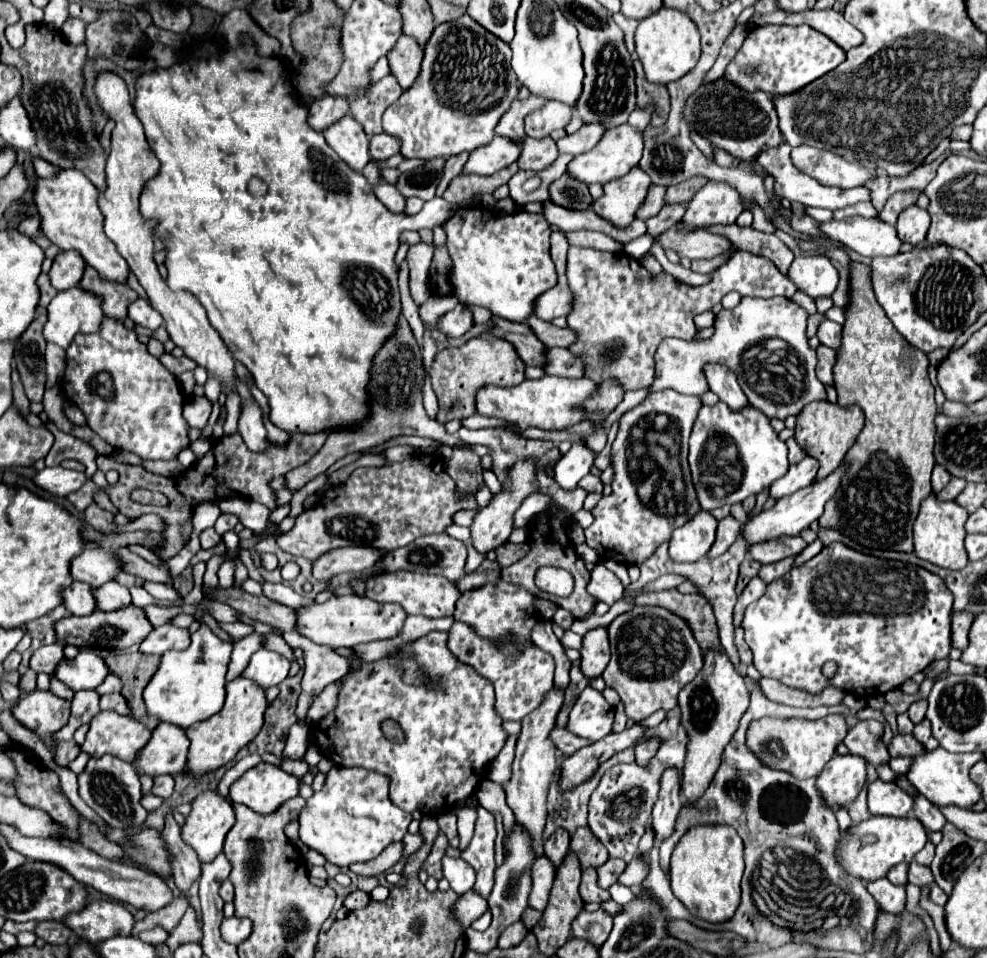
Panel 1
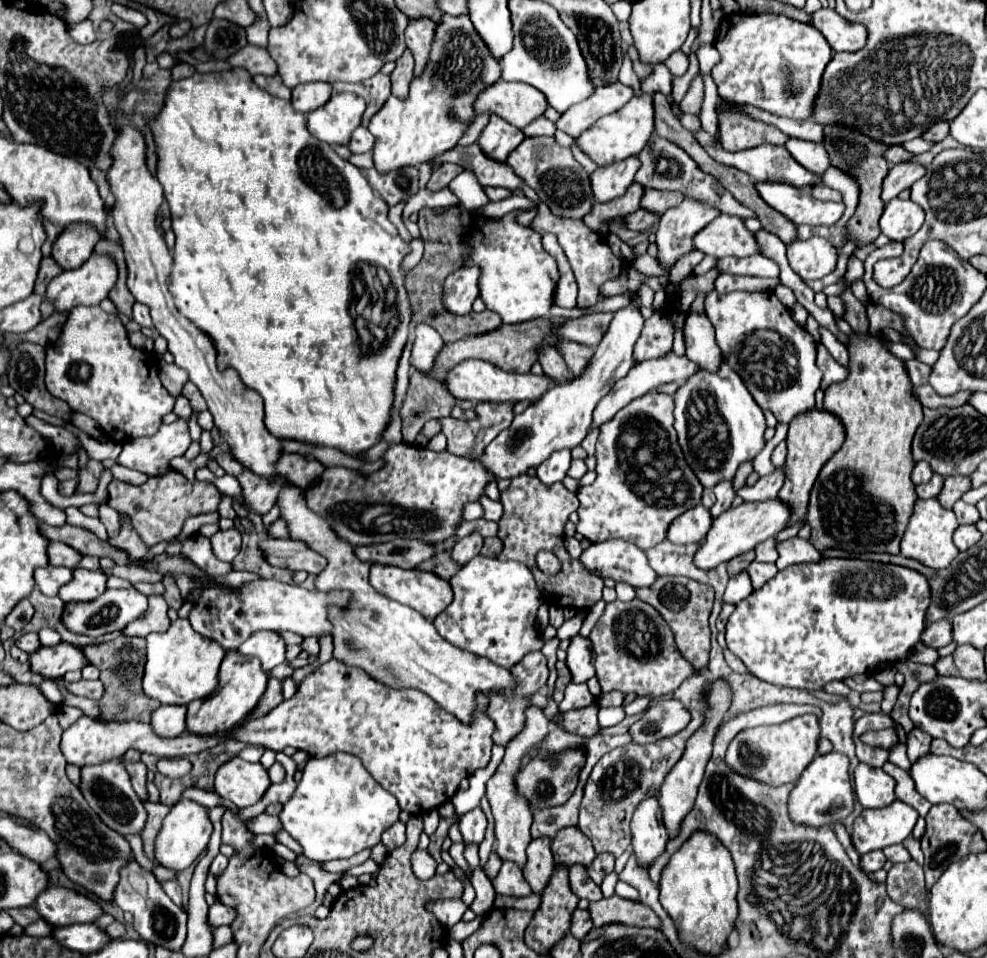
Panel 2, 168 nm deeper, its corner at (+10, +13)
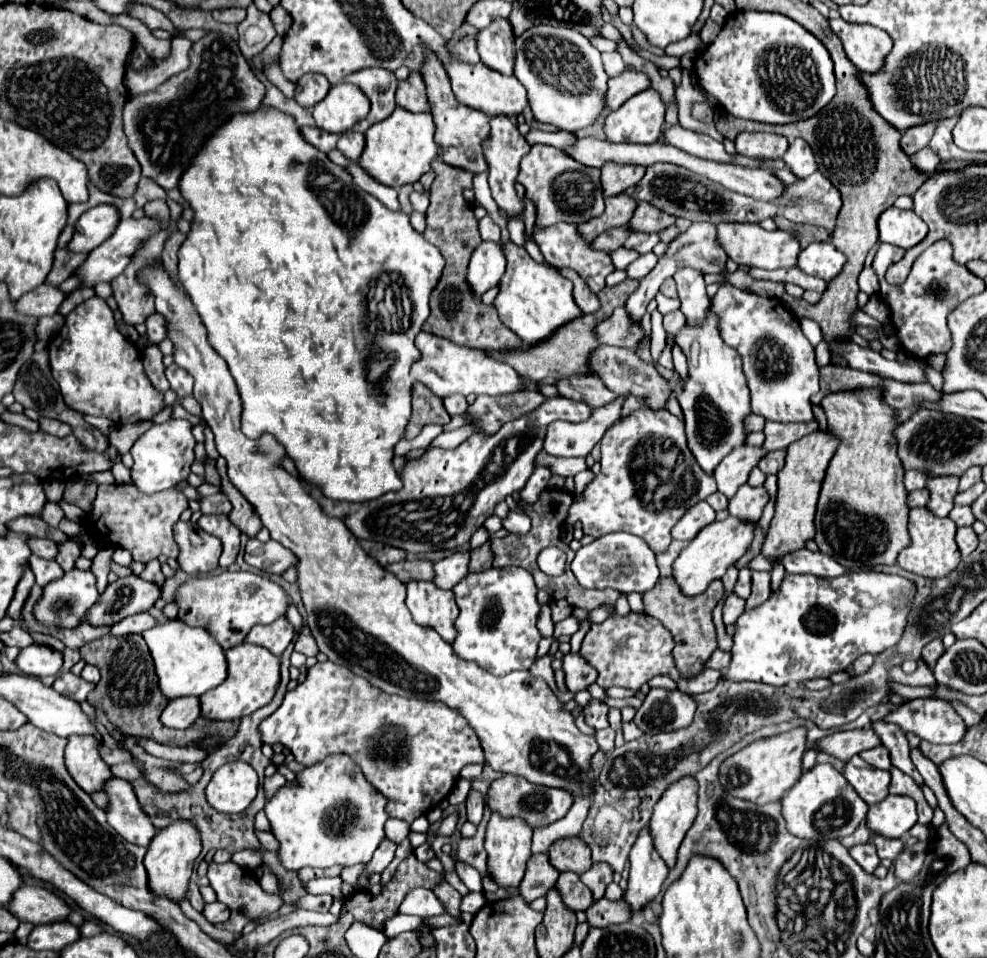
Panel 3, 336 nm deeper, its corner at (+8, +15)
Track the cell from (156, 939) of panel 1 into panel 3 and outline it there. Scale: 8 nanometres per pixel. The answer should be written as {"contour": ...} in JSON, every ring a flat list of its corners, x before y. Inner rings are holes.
{"contour":[[95,920,85,921,78,928,79,928,79,931,80,931,80,935,82,937,95,936,95,935,100,934,101,932,104,931,103,926]]}

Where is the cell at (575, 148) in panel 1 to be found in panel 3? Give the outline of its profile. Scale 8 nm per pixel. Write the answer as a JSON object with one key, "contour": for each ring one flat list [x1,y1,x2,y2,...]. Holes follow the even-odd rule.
{"contour":[[624,71,618,77,608,79,608,91,604,97,604,107,616,111,622,103,626,103,632,95,650,87,650,81,644,73,638,71]]}

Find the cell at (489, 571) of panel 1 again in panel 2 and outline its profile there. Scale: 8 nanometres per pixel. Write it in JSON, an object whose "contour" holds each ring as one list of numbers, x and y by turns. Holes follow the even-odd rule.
{"contour":[[444,551,444,553,434,555,434,559,430,559,430,561,422,563,422,567,416,567,416,569,436,573,438,577,442,577,442,579,446,579,446,581,448,581,448,579,450,579,458,569,460,569,460,565,456,565,456,563,450,559,448,551]]}

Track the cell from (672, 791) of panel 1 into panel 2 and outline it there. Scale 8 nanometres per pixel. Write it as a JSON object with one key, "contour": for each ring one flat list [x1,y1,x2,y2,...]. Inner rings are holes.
{"contour":[[644,799,630,823,632,829,632,851,638,859,640,867,650,867,666,849,668,837,666,827,662,827,658,799]]}

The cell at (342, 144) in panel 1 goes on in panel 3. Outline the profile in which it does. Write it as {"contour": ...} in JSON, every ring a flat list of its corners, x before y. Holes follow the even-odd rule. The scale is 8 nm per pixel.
{"contour":[[338,83,330,89,328,97,320,101,312,115,316,127,328,133,344,133,352,129,370,111,368,97,352,83]]}

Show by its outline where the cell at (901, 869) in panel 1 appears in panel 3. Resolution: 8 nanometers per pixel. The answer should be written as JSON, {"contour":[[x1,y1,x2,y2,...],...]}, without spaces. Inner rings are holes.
{"contour":[[872,841,862,843,862,845,854,845,850,849,850,855,858,861,858,865,866,871,866,873,874,873,874,869,880,865,880,857,876,853,876,847,872,845]]}

